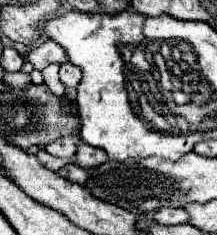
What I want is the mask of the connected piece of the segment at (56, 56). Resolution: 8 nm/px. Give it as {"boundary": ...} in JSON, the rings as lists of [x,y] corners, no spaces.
{"boundary":[[[48,40],[48,42],[44,42],[40,46],[34,46],[30,50],[28,62],[32,62],[36,70],[44,70],[48,64],[64,64],[64,62],[68,62],[68,54],[60,44],[56,44],[54,40]]]}

